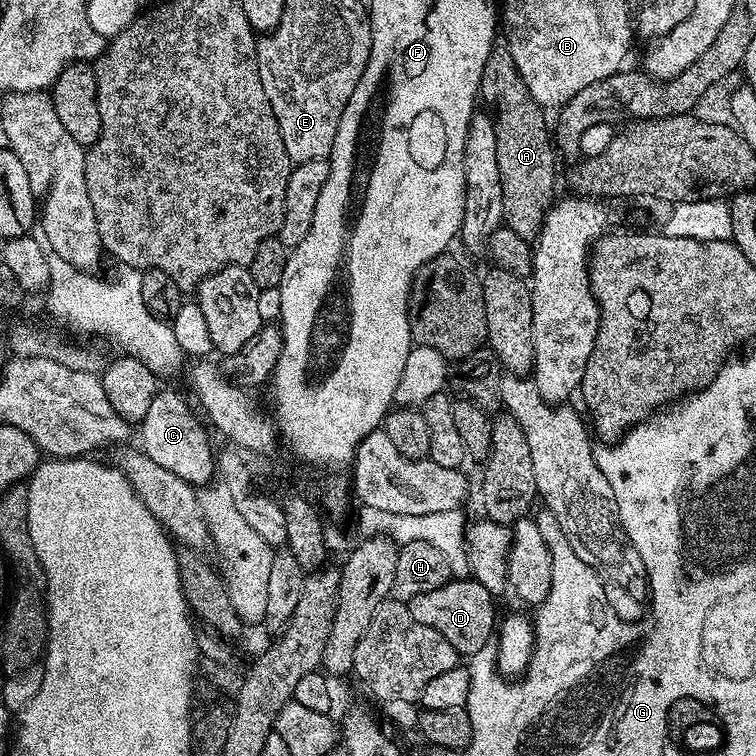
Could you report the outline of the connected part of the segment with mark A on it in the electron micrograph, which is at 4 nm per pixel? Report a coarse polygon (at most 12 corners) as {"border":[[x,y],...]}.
{"border":[[492,44],[479,99],[498,138],[504,224],[535,241],[558,152],[510,54]]}

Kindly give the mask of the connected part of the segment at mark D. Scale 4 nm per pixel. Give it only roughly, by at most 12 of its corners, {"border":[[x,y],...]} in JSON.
{"border":[[452,578],[407,605],[457,654],[493,639],[493,594]]}

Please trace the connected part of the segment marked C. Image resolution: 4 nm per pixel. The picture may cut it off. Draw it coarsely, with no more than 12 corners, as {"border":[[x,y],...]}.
{"border":[[157,391],[138,444],[201,486],[217,471],[209,429],[176,392]]}

